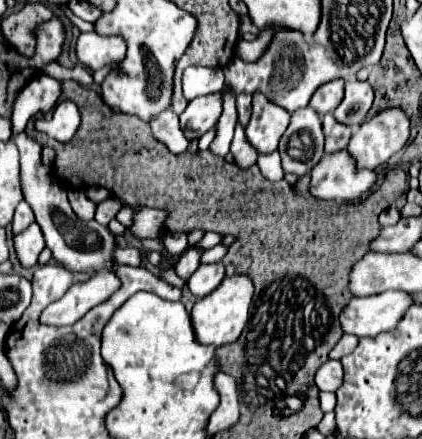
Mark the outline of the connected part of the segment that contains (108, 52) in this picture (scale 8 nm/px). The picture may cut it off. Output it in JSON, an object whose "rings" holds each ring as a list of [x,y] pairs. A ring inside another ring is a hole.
{"rings":[[[95,32],[81,34],[77,40],[77,58],[89,70],[99,70],[111,62],[123,60],[127,48],[123,36],[99,36]]]}

